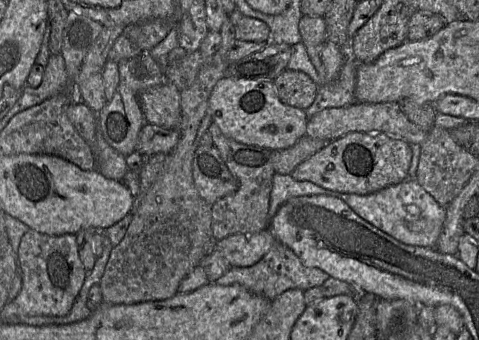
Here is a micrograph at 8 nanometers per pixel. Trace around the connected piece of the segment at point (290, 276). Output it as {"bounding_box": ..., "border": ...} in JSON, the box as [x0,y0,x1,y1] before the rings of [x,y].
{"bounding_box":[214,242,329,301],"border":[[[276,242],[256,264],[250,267],[231,267],[214,283],[218,285],[239,284],[250,292],[272,301],[290,289],[306,291],[312,287],[321,287],[328,278],[329,275],[327,273],[319,268],[304,265],[291,249]]]}

